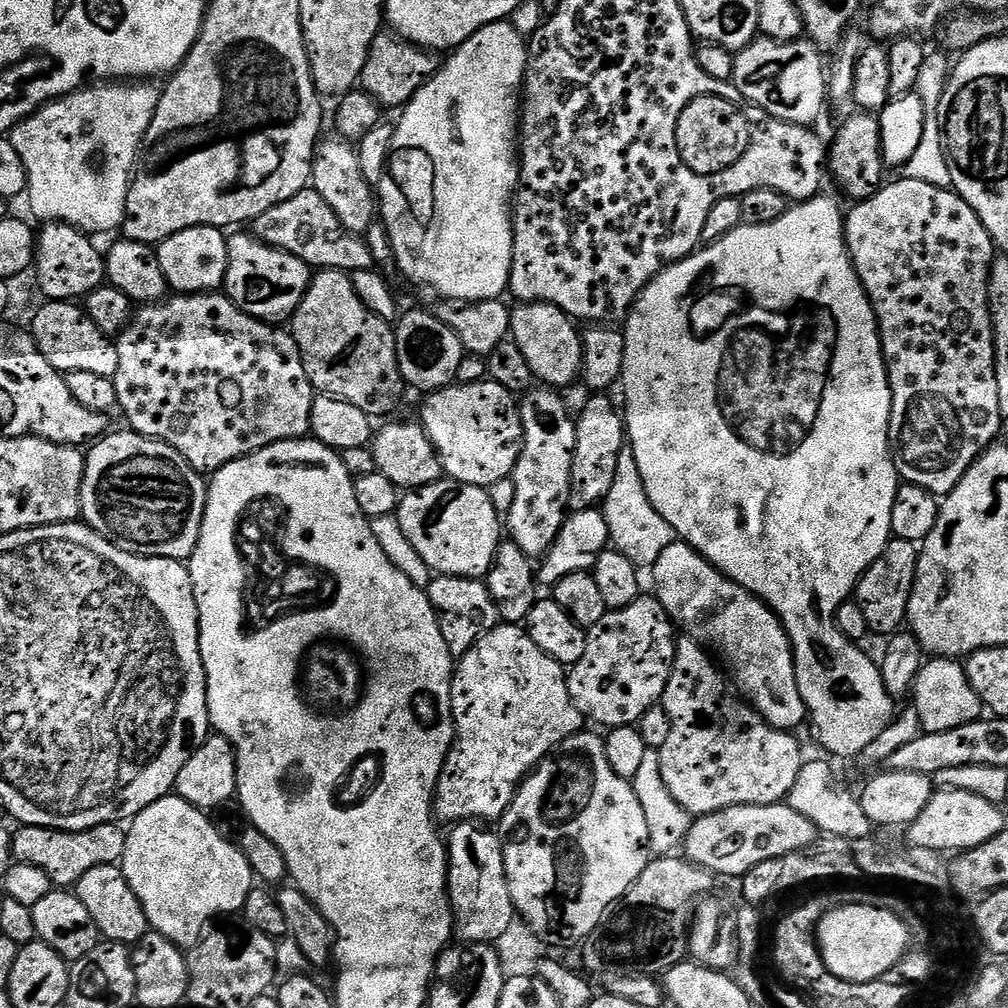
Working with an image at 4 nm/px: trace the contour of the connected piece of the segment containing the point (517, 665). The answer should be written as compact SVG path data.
M503 622L482 634L471 650L455 661L452 718L456 722L456 738L444 759L434 797L434 816L440 822L499 821L525 777L545 756L557 751L567 736L576 735L582 728L581 714L570 698L565 665L538 650L523 627Z

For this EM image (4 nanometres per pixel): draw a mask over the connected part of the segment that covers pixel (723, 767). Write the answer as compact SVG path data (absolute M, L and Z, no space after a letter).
M677 639L674 662L662 701L662 707L670 718L670 734L666 737L666 746L658 750L666 790L670 790L674 802L678 802L678 806L685 808L693 818L743 804L781 803L790 794L806 756L800 753L800 744L792 737L795 735L791 731L771 728L759 712L743 699L728 696L729 681L714 660L712 665L711 659L713 657L696 641Z

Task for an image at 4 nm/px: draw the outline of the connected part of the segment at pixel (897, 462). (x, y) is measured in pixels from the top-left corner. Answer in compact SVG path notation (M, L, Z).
M897 178L893 184L891 182L885 183L870 198L859 201L853 208L856 209L852 213L849 211L844 218L844 241L848 247L848 253L852 259L854 270L858 274L858 278L862 282L862 286L872 303L872 309L876 315L876 327L880 334L880 349L884 355L884 365L888 371L888 385L892 391L892 413L890 414L890 422L888 423L888 449L892 451L892 461L896 467L896 473L898 473L903 483L922 486L922 490L931 492L937 498L943 498L954 490L954 486L958 486L958 482L968 473L970 466L980 457L981 452L984 452L987 448L991 448L993 444L997 443L999 436L996 435L1001 435L1002 432L1000 427L1000 403L998 402L998 378L996 377L996 335L992 333L992 311L988 305L988 279L992 273L992 262L997 255L998 249L992 243L986 226L982 226L978 214L974 214L974 210L952 188L939 188L938 186L930 186L930 182L918 182L917 180Z

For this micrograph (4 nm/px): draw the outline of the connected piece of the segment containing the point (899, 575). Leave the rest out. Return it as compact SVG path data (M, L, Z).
M893 538L857 582L854 603L858 606L858 610L862 610L862 615L866 618L866 626L873 637L891 638L905 627L908 599L916 581L919 557L920 548L917 541Z

